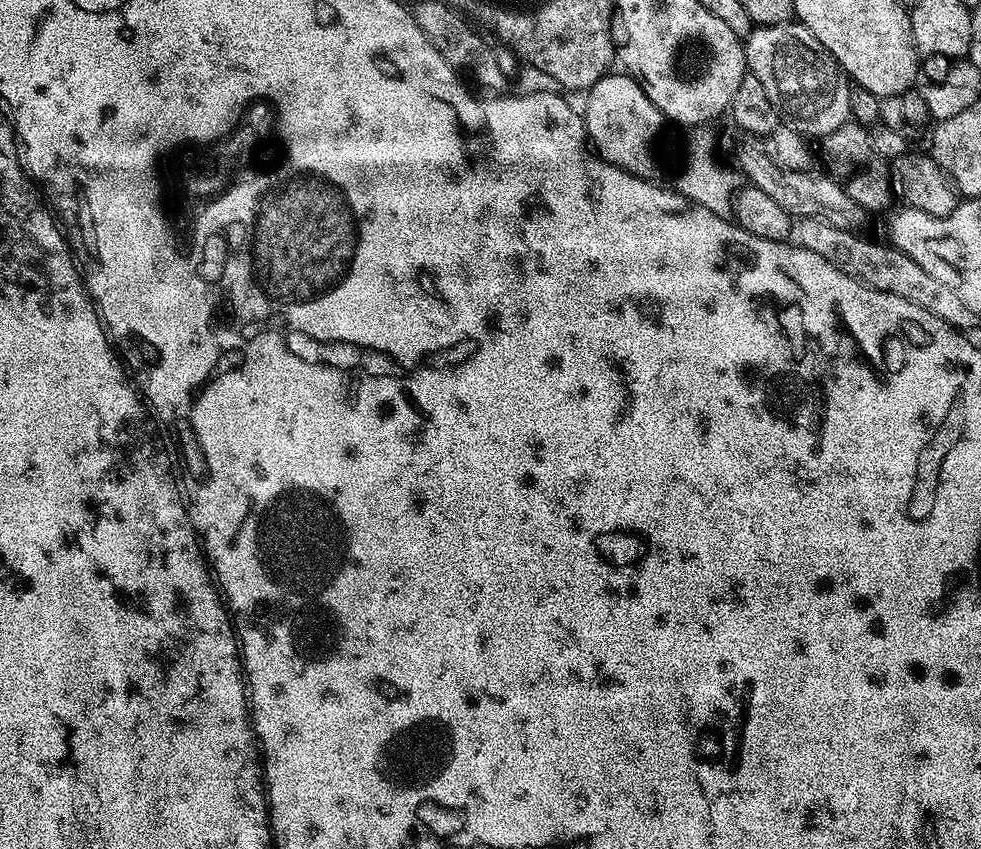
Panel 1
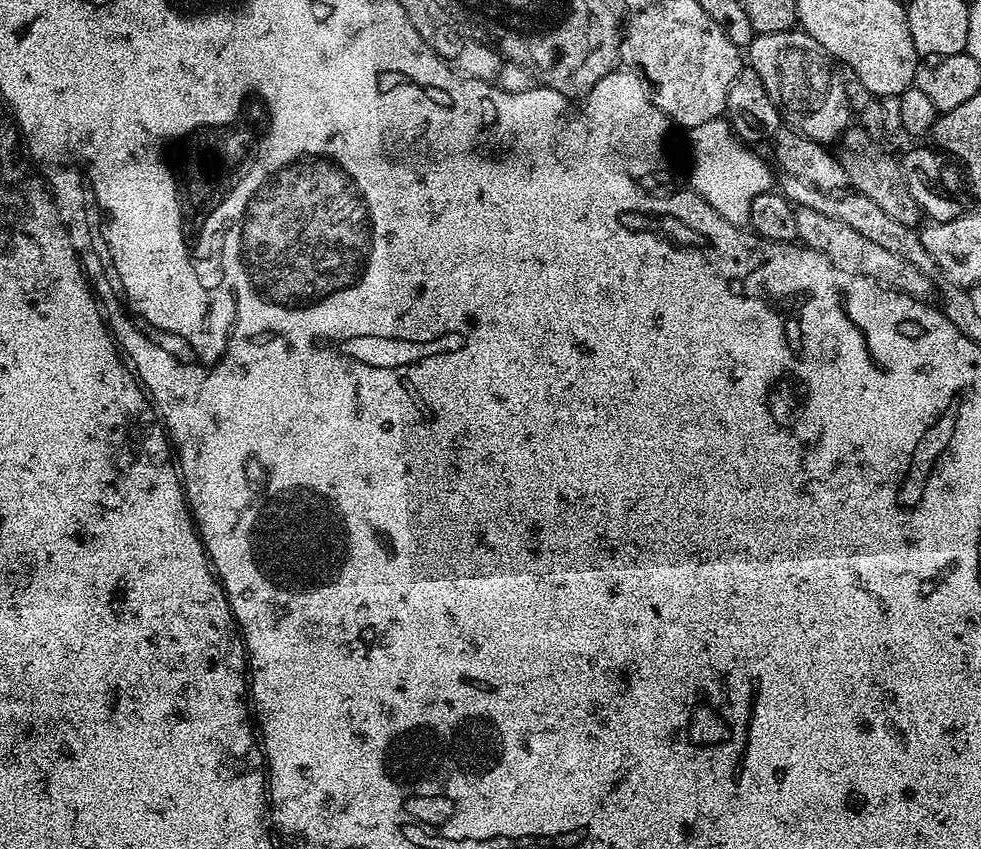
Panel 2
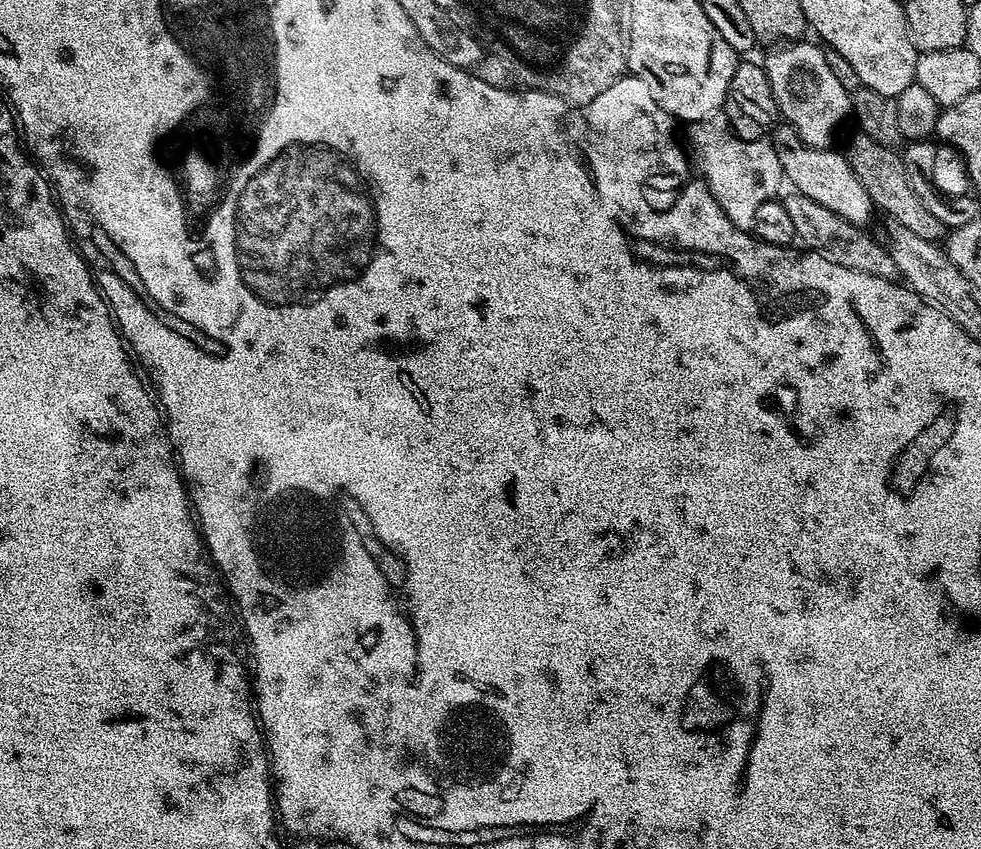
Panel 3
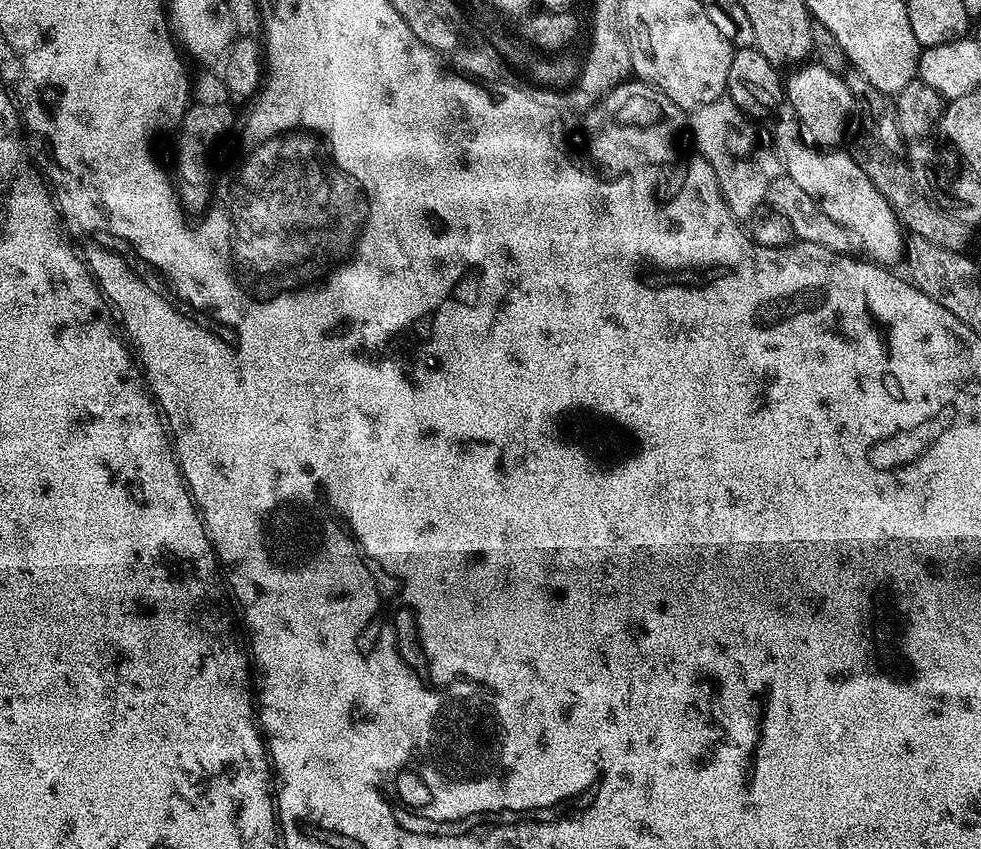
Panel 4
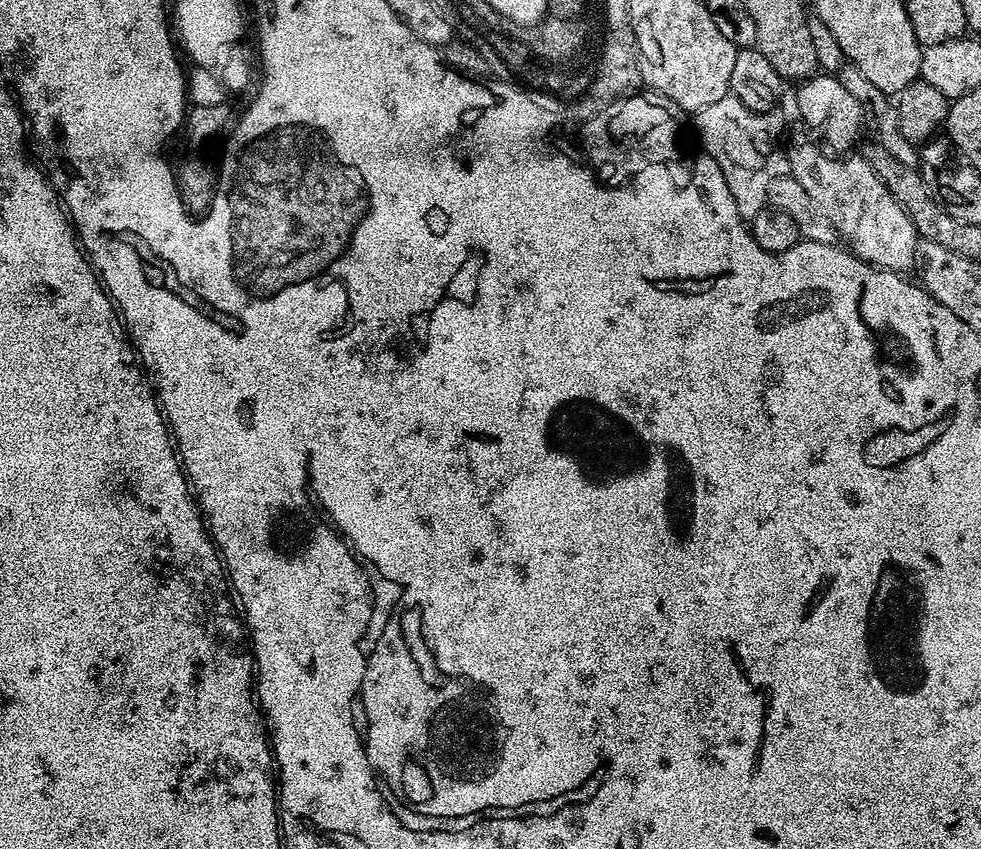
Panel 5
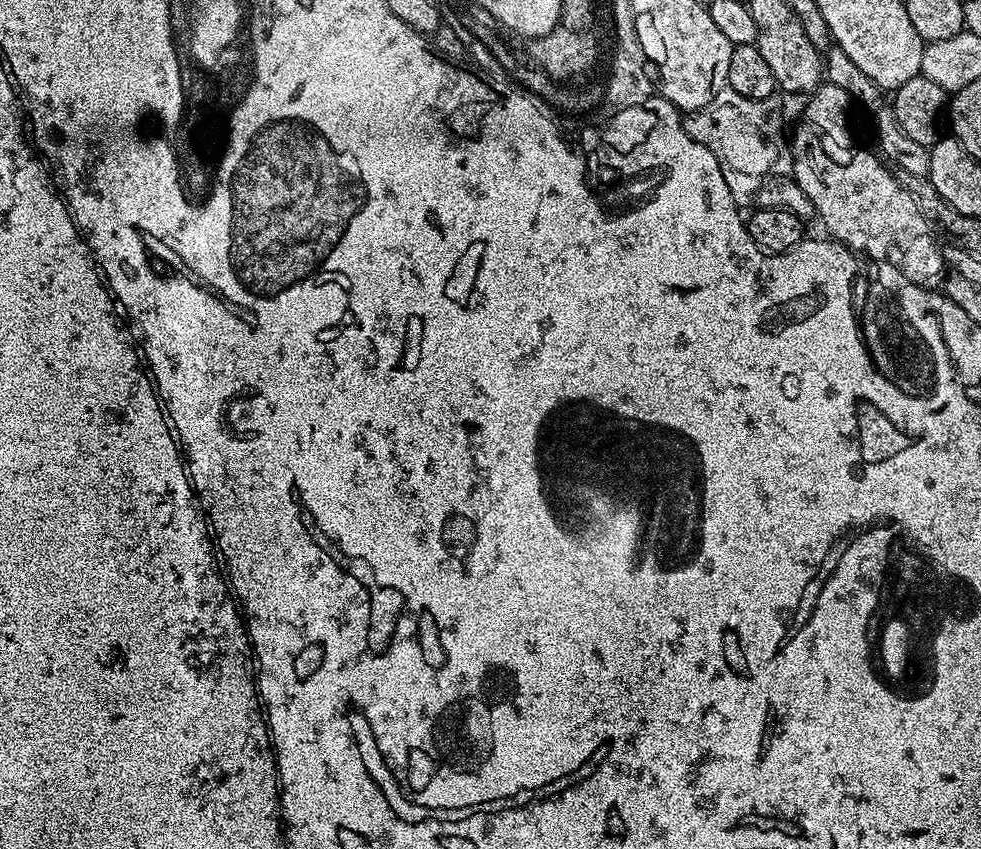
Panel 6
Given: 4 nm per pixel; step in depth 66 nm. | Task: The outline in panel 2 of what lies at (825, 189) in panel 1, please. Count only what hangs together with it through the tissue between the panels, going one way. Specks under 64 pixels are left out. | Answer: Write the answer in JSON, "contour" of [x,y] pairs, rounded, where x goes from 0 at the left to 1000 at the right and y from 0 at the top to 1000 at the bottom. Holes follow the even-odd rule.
{"contour":[[[800,206],[798,211],[799,213],[795,218],[793,217],[794,225],[811,245],[834,247],[834,252],[842,252],[842,257],[854,257],[854,261],[862,261],[862,266],[875,271],[875,276],[879,276],[887,285],[895,285],[895,290],[908,294],[911,299],[915,299],[915,304],[922,304],[924,309],[936,313],[936,318],[944,322],[951,319],[950,305],[944,290],[940,290],[935,270],[919,266],[919,261],[911,261],[911,257],[907,257],[907,252],[902,252],[892,238],[887,238],[887,233],[867,224],[855,227],[840,226],[837,221],[826,219],[804,206]]]}

